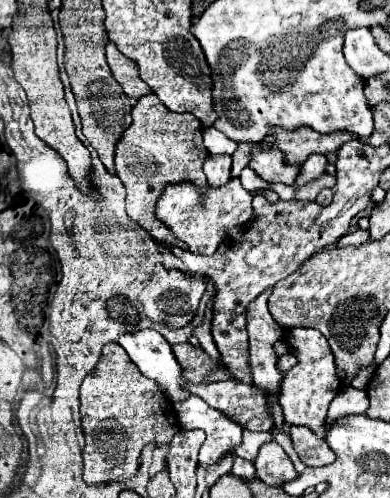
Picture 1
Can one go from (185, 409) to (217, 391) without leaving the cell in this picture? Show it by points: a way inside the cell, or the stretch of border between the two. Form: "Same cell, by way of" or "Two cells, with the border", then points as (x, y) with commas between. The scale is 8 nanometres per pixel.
Two cells, with the border (190, 394), (200, 396), (210, 408), (219, 410), (243, 429)

